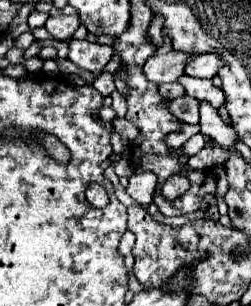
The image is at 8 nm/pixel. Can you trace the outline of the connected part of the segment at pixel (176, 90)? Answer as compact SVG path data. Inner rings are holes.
M172 82L172 84L158 84L158 92L160 92L166 100L184 96L184 88L182 88L178 82Z

